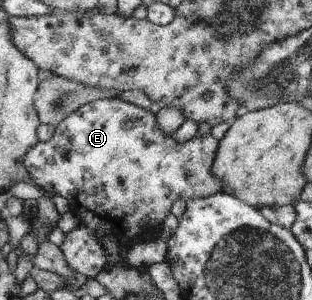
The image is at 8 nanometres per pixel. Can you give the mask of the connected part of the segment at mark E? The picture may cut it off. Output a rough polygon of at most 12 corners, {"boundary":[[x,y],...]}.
{"boundary":[[118,97],[81,105],[24,156],[78,219],[58,247],[94,278],[174,201],[214,195],[218,145],[178,143]]}

